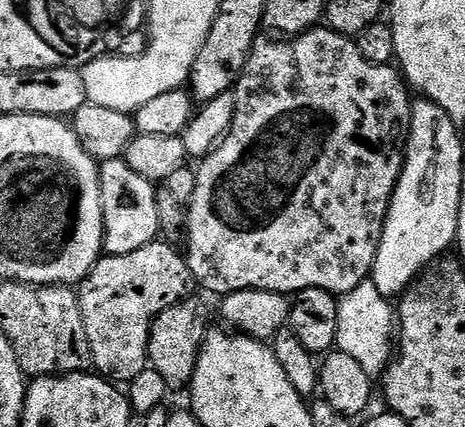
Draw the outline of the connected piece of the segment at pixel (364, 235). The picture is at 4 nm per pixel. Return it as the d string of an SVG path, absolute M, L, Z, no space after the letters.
M324 24L284 40L277 36L265 37L258 36L255 40L251 56L247 56L247 64L243 64L243 72L231 91L235 96L235 116L228 132L211 153L200 159L198 166L201 167L196 167L194 192L185 211L185 261L189 263L194 283L216 296L240 290L262 290L292 296L307 288L323 288L340 296L359 288L359 284L363 284L372 275L389 201L393 198L405 163L405 146L409 142L413 111L413 102L409 98L411 90L396 65L371 64L371 60L365 59L363 52L359 52L356 41L350 35L335 32Z

